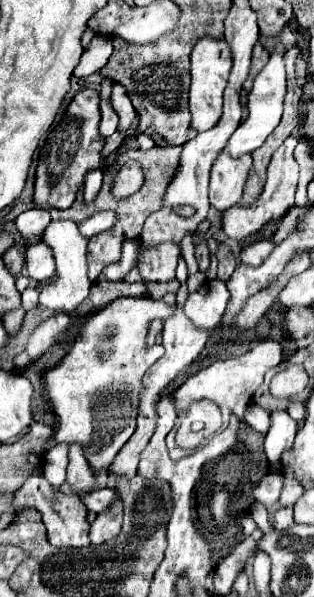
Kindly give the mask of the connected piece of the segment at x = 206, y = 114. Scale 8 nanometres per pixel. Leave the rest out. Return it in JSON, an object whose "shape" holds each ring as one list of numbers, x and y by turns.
{"shape":[[200,38,192,50,192,86,190,86,190,114,192,114,192,128,196,132,210,130,222,114,222,94,228,86,228,76,232,70,230,50,224,40,214,38]]}

